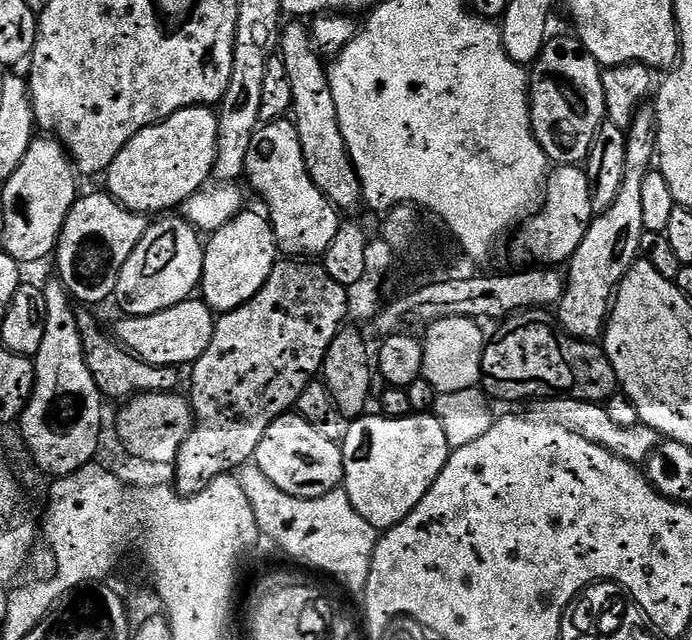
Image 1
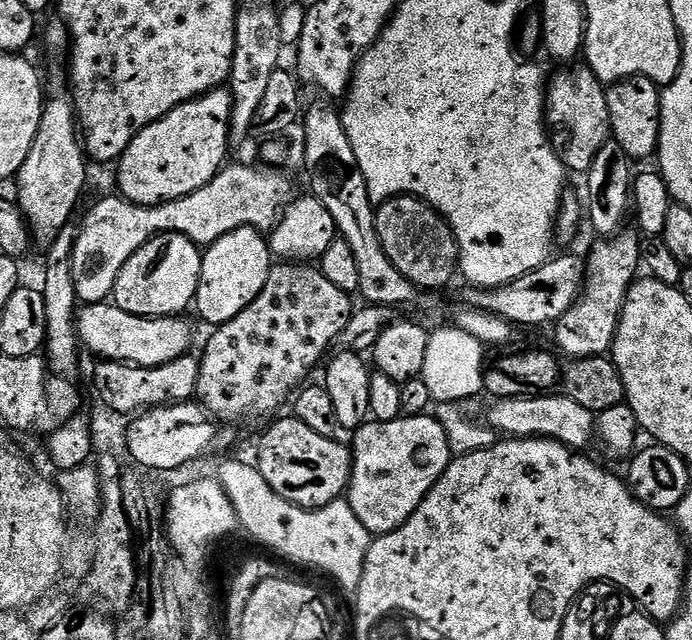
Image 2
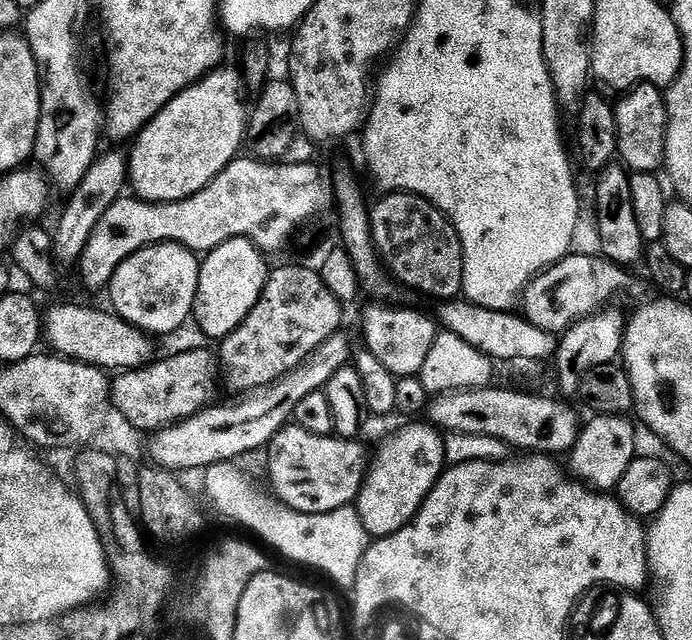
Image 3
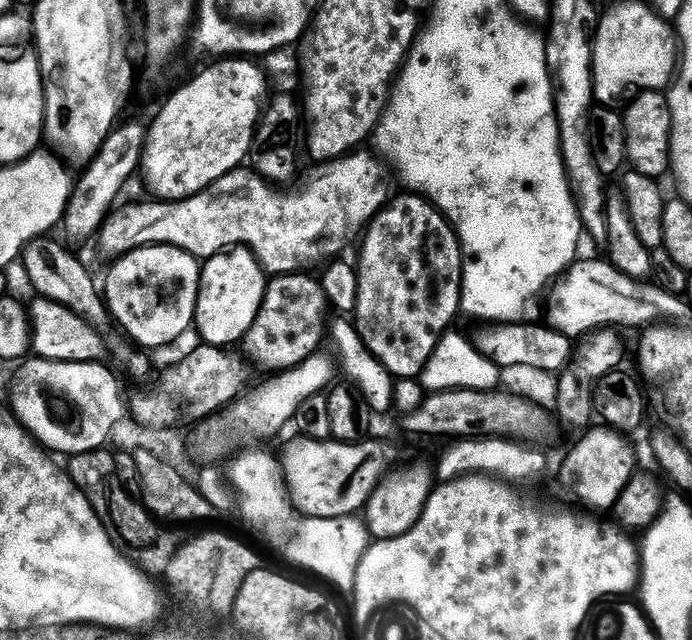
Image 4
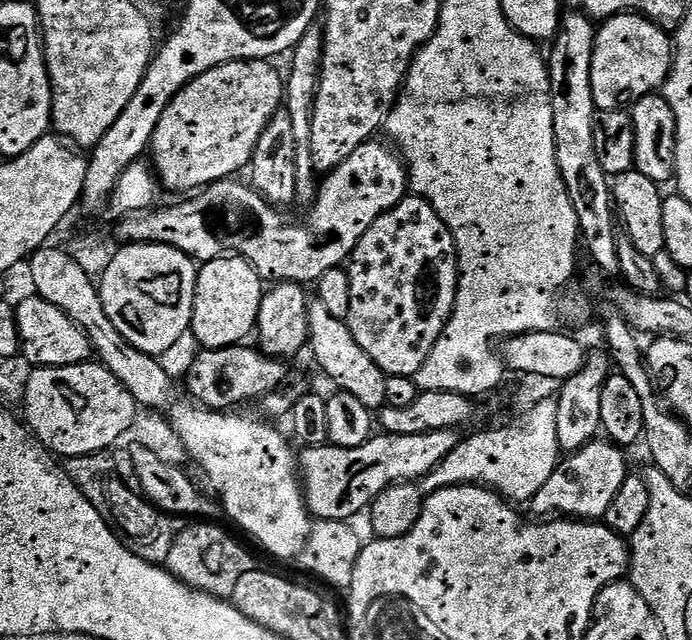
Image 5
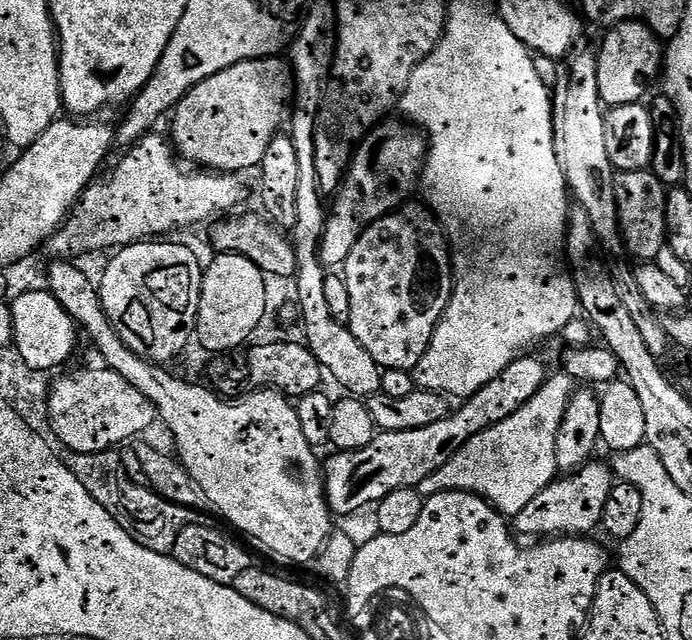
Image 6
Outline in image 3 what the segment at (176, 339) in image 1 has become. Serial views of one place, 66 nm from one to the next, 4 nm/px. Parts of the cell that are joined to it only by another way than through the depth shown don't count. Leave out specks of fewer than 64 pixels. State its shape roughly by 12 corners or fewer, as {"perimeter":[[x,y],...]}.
{"perimeter":[[60,304],[46,340],[103,370],[142,368],[149,333],[115,311]]}

